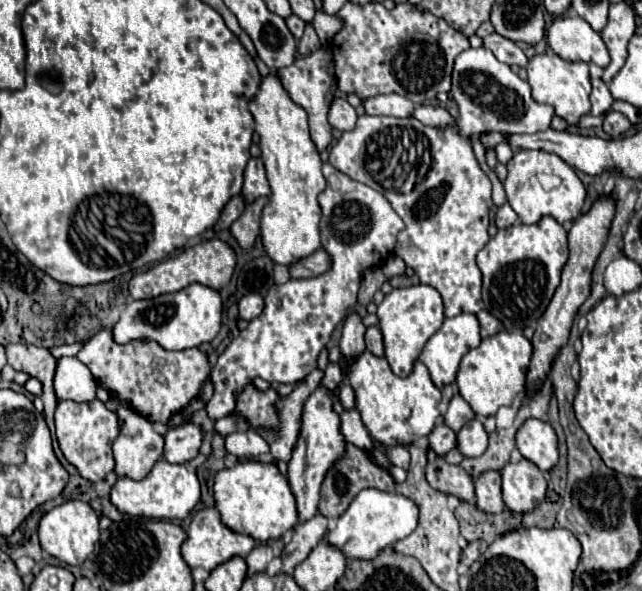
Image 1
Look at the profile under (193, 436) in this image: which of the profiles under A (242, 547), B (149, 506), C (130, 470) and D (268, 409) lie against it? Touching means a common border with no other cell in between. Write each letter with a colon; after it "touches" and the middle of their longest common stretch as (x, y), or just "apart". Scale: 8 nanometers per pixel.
A: apart
B: touches (173, 462)
C: touches (163, 444)
D: apart

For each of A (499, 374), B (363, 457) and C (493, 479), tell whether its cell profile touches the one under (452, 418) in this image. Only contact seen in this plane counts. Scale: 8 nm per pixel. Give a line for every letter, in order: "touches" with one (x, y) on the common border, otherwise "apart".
A: touches (468, 403)
B: apart
C: apart

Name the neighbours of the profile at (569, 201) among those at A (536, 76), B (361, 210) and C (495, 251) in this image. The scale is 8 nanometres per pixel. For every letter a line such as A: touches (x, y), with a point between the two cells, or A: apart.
A: apart
B: apart
C: touches (540, 219)

